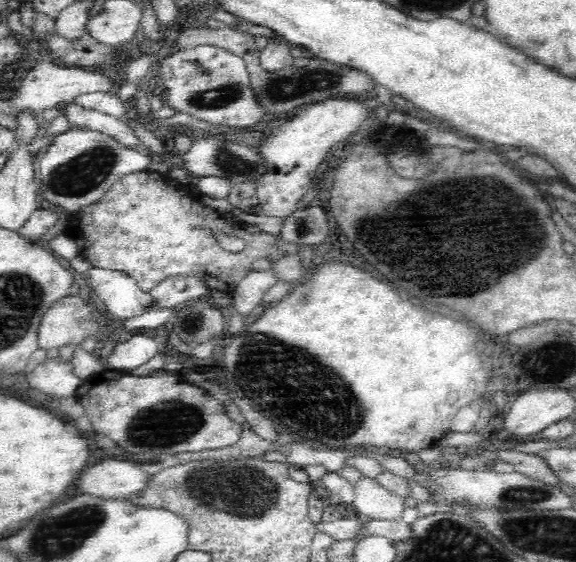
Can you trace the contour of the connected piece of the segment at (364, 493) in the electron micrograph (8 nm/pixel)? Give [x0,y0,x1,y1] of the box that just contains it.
[352,475,410,519]

